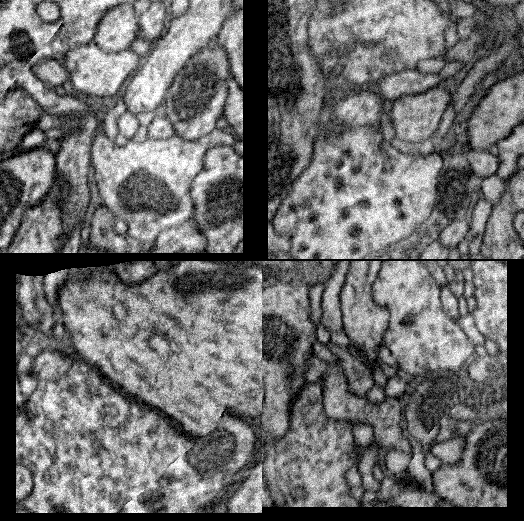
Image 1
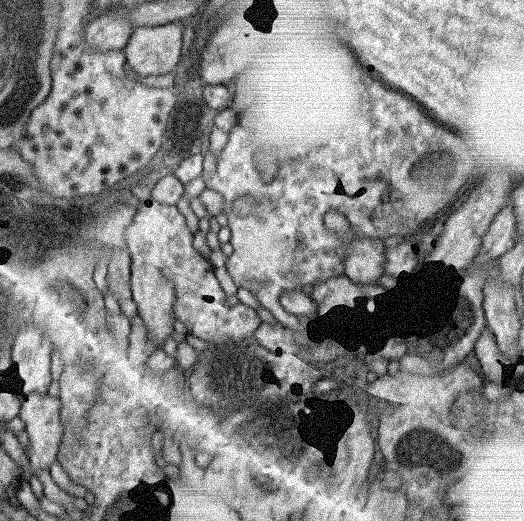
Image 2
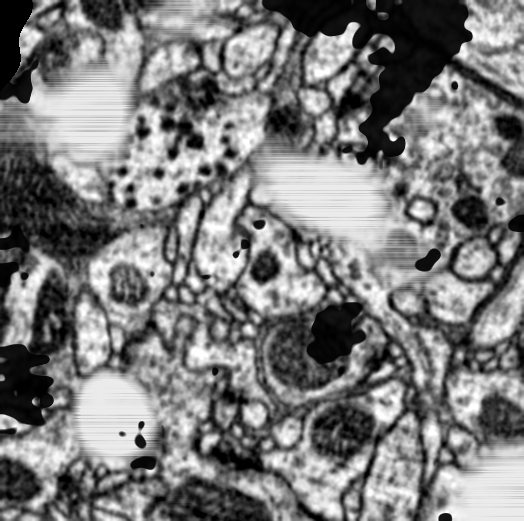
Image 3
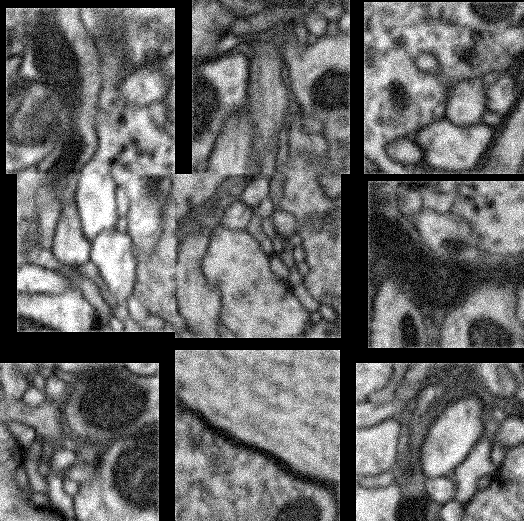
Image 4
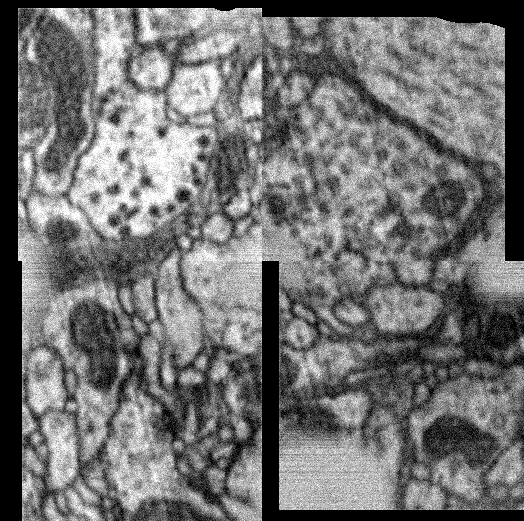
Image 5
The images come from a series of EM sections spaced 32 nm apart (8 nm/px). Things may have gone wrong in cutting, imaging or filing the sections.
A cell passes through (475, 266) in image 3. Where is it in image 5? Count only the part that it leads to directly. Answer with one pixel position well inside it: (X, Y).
(412, 261)

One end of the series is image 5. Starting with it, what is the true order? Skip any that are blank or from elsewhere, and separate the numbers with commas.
5, 2, 4, 1, 3

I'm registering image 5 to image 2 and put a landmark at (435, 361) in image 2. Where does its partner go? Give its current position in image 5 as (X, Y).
(494, 362)

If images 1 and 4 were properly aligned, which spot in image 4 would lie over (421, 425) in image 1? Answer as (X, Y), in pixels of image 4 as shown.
(82, 420)

